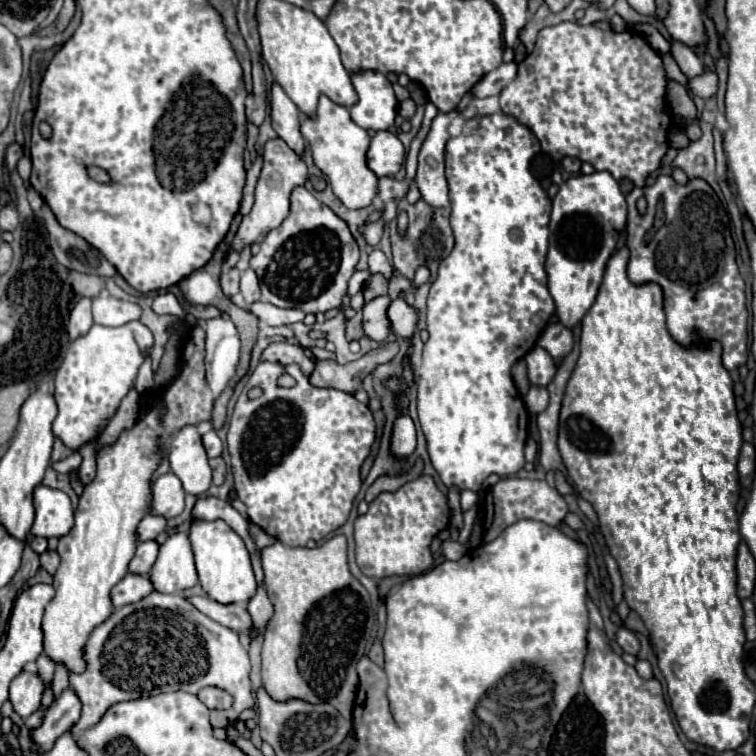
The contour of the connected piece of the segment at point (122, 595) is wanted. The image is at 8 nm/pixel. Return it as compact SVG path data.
M126 574L114 588L112 588L112 602L116 608L142 600L154 590L148 576L142 574Z

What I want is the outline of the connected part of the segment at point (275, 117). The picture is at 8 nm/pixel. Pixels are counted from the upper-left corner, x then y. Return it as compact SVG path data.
M274 84L272 86L272 128L276 134L298 154L304 154L304 138L300 134L300 120L296 104L286 96L286 92Z

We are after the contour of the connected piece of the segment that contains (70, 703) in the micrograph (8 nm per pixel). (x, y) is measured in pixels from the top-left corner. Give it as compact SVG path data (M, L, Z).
M66 688L62 696L56 702L52 702L52 706L46 710L42 726L30 732L30 738L38 746L38 752L50 750L56 738L62 736L74 722L78 722L80 712L82 712L82 702L78 702L74 690Z

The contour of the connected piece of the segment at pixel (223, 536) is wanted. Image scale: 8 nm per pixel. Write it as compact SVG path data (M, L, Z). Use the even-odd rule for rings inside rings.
M222 520L192 522L190 542L194 548L200 586L212 600L216 600L220 604L248 602L256 594L258 582L256 582L256 576L252 570L252 560L250 560L248 548L246 548L244 540L226 522L222 522Z

